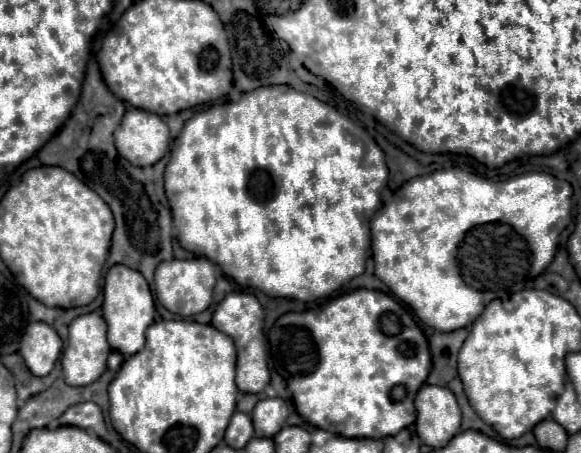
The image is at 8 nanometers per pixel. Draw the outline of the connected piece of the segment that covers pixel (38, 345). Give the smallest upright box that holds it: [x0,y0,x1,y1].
[19,322,63,376]

